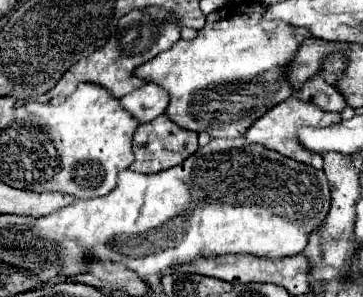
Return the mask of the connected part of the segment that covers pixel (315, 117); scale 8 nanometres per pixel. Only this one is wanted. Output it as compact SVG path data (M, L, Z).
M290 97L278 105L274 105L272 109L268 109L260 119L256 119L244 133L244 139L248 143L258 143L266 149L272 149L284 157L290 157L294 161L300 163L308 163L316 169L322 169L322 155L312 155L310 151L304 151L304 147L300 147L300 143L296 143L296 131L302 125L312 125L312 127L328 127L332 123L340 121L340 113L326 113L320 111L314 103L302 103L298 97Z

